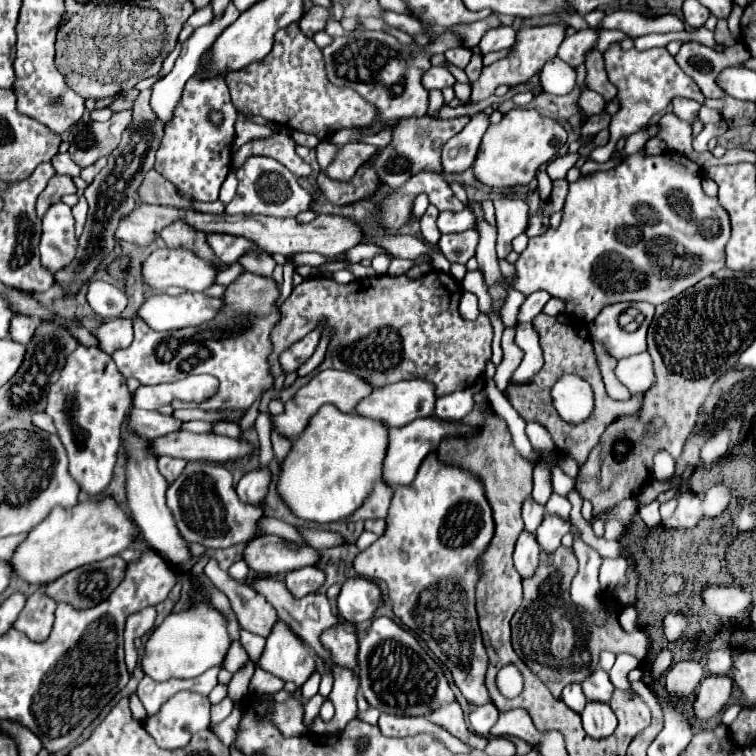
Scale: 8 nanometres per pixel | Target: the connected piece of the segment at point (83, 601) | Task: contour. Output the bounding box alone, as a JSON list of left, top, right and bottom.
[44,556,126,610]

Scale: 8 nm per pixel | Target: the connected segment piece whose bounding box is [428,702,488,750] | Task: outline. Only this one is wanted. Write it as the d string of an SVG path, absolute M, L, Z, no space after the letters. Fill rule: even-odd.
M450 702L450 704L444 704L444 706L436 708L434 712L428 714L428 720L432 724L448 730L452 736L460 738L470 748L478 748L478 750L484 750L486 748L486 742L488 742L486 736L476 736L474 732L468 730L468 726L464 722L462 708L458 706L458 702Z

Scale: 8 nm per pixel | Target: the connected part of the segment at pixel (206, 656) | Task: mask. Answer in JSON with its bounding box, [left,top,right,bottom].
[140,606,230,682]

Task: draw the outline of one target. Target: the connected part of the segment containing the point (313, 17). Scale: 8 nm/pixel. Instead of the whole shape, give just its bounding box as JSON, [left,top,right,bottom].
[300,6,328,38]

